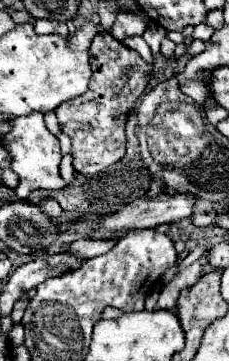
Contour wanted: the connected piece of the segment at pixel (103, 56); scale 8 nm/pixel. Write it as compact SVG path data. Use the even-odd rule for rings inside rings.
M100 33L90 47L92 77L82 97L70 99L56 109L60 129L72 139L74 169L82 175L96 175L108 165L118 163L126 153L126 119L134 111L138 97L148 85L152 65L116 41L110 33Z

